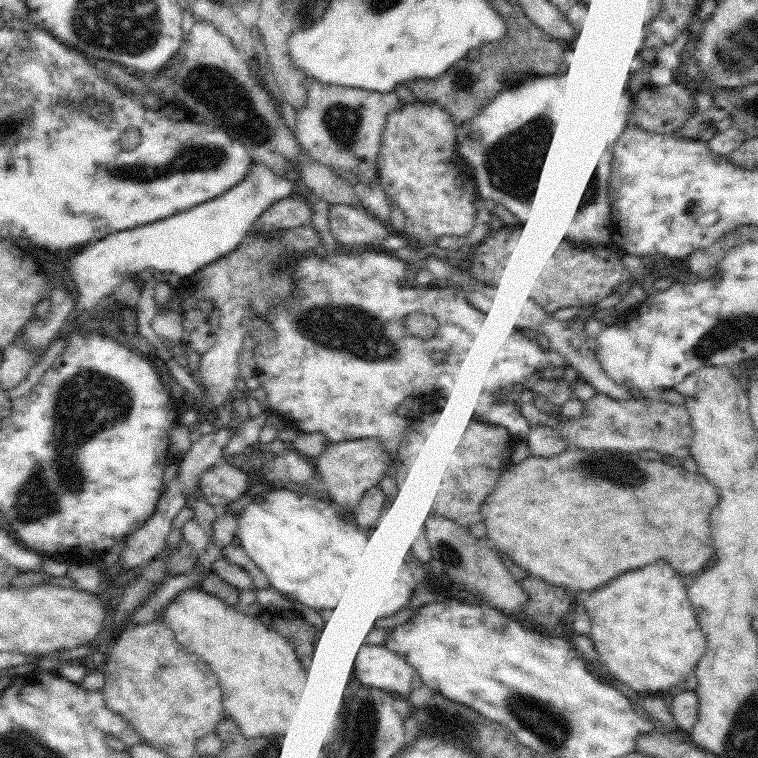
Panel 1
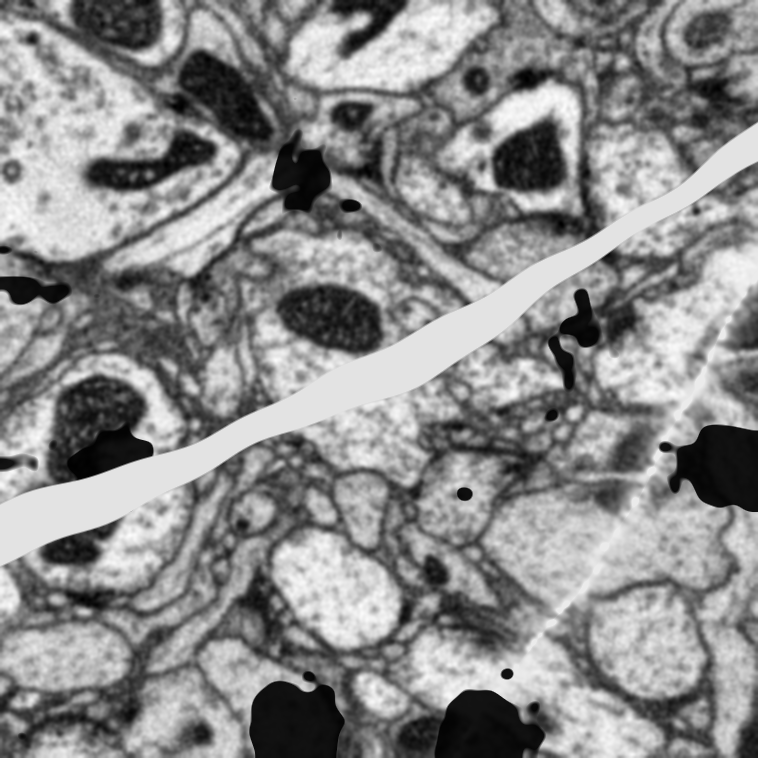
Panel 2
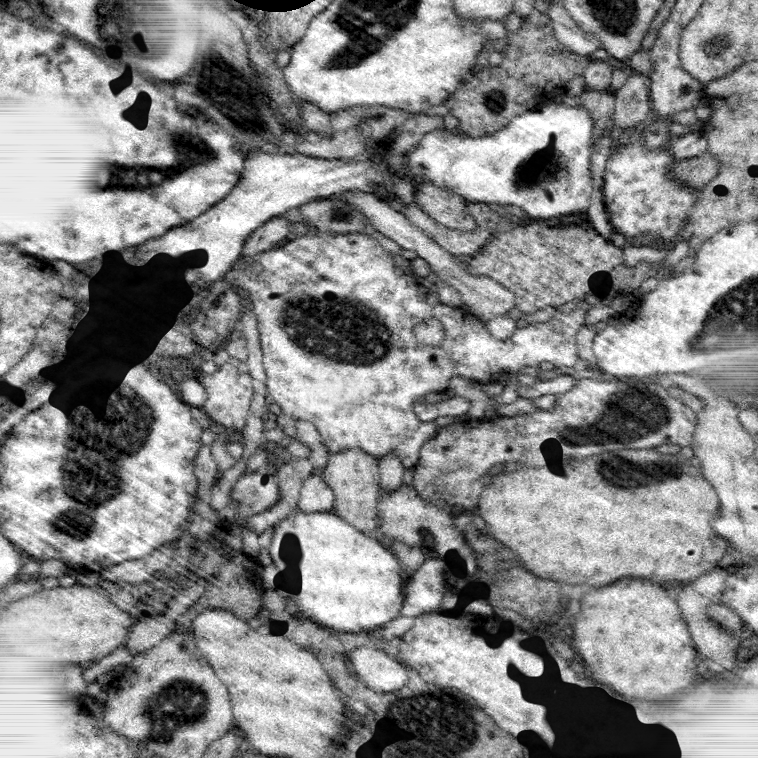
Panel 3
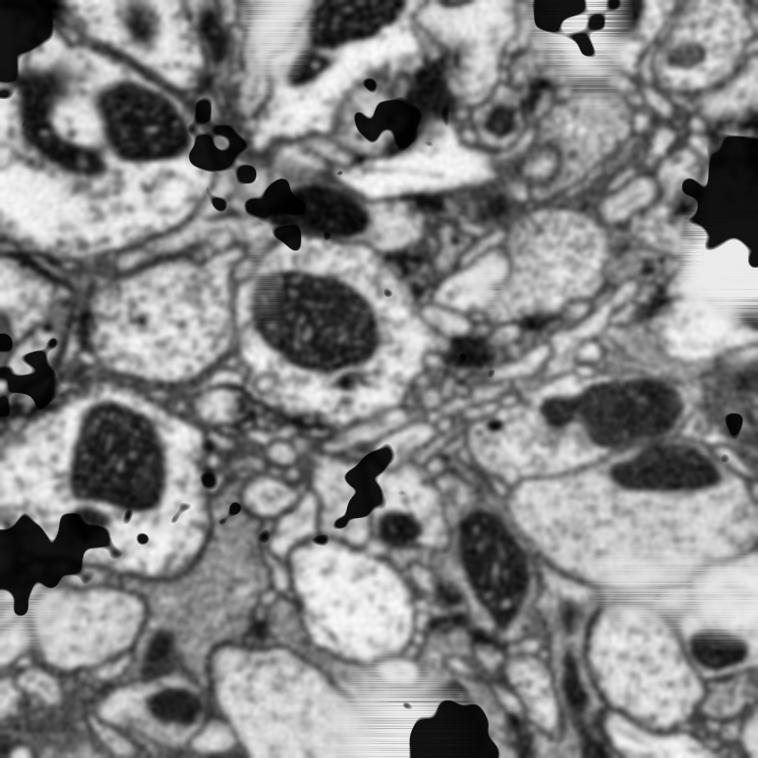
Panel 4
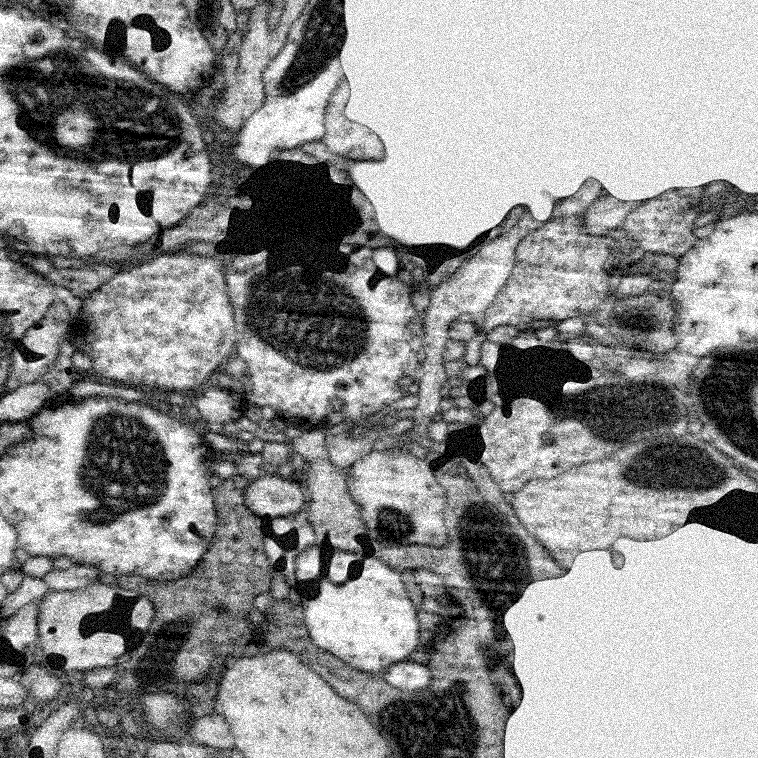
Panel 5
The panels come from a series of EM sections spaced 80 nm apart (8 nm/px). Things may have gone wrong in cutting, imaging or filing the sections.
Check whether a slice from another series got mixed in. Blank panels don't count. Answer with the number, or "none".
none

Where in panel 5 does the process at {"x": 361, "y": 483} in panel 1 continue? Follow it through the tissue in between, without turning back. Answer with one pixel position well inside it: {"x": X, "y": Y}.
{"x": 336, "y": 518}

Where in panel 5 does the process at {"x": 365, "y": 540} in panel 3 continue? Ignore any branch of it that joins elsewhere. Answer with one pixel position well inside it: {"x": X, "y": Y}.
{"x": 355, "y": 607}

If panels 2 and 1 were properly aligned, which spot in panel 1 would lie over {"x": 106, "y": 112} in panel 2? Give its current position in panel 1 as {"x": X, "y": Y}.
{"x": 107, "y": 117}

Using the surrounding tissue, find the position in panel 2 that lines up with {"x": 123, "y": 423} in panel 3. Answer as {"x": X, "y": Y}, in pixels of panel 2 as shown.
{"x": 112, "y": 417}

